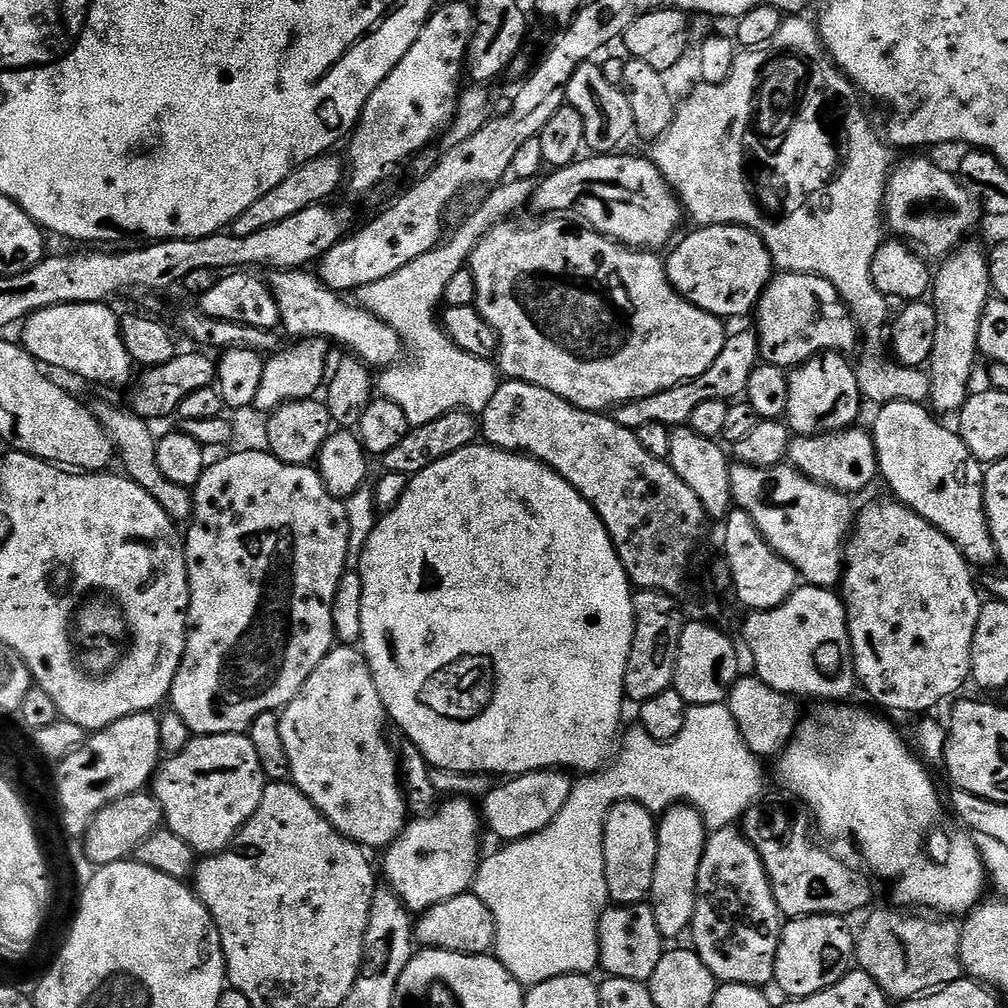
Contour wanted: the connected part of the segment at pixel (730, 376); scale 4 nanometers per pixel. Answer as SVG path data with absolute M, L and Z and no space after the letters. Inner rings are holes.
M755 331L736 332L725 339L722 354L718 354L714 366L706 370L706 374L698 374L698 378L687 380L685 384L674 386L670 390L662 390L658 394L650 394L650 398L638 398L634 402L626 402L615 409L614 418L618 426L633 430L647 426L650 422L662 422L667 428L678 428L687 425L690 414L702 402L736 402L747 393L750 374L754 374L756 365L761 363L760 342Z

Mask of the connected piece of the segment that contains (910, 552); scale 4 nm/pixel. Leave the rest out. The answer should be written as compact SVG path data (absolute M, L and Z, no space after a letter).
M887 498L881 504L868 504L863 509L859 509L858 515L854 521L854 527L847 537L846 540L846 555L844 557L844 579L842 581L842 599L844 602L844 607L848 610L848 633L850 634L850 642L852 643L852 662L856 665L856 679L858 681L859 687L864 688L868 691L868 696L876 704L881 704L884 708L889 708L892 712L924 712L920 714L928 714L931 708L936 708L939 706L943 700L951 701L953 697L957 695L956 691L963 686L964 683L969 683L970 677L972 675L972 643L974 642L974 630L978 626L978 618L980 617L980 610L982 607L982 599L976 593L976 580L972 575L974 575L974 569L967 560L964 559L964 556L958 550L958 546L954 546L954 542L950 542L950 538L946 538L946 534L942 534L942 530L938 530L930 522L926 522L926 518L922 518L918 515L913 508L908 508L906 505L897 502L895 499Z

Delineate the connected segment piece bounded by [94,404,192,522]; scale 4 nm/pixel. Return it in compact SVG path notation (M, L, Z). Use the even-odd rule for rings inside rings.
M112 404L95 405L94 411L98 422L106 430L106 434L112 439L112 446L115 455L118 457L118 464L122 467L123 475L129 476L172 520L177 522L188 522L192 518L192 489L178 486L176 482L170 482L162 470L158 470L158 454L156 453L157 433L152 433L149 421L143 416L137 416L135 412L127 407L115 408Z

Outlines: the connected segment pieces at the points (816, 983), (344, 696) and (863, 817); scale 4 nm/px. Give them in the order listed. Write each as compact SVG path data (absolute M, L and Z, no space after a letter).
M797 916L789 919L780 931L778 958L776 959L775 987L785 992L785 997L813 996L837 984L853 967L856 955L856 936L848 929L849 921L843 916Z
M356 646L333 647L332 651L326 654L326 658L322 658L322 662L318 662L314 674L310 674L310 678L306 678L302 690L298 690L295 698L282 709L279 713L279 718L282 742L286 745L286 758L290 758L291 783L295 784L298 791L302 794L306 794L306 798L310 798L310 802L314 802L316 809L330 821L334 826L334 830L338 830L347 840L353 840L354 843L359 844L365 850L373 850L372 848L387 850L391 848L408 824L410 813L405 800L405 791L401 785L401 762L398 759L398 752L396 748L392 749L392 744L388 741L387 728L390 728L388 711L384 709L384 703L378 694L378 686L374 686L374 678L370 674L368 659L365 658L363 651Z
M824 702L819 705L820 708L813 714L812 718L801 721L800 727L797 729L796 736L793 737L788 748L780 753L778 763L780 763L780 780L793 792L795 799L810 813L811 819L820 827L820 832L824 836L829 836L832 840L848 840L853 836L856 844L860 847L860 852L864 855L864 860L881 876L884 880L896 880L900 876L900 881L892 888L893 905L904 906L900 904L917 904L917 909L928 910L924 908L933 908L936 914L956 914L952 912L960 912L959 914L967 914L981 903L982 897L985 895L984 882L986 884L986 873L984 864L980 860L980 854L976 848L976 844L971 835L956 836L952 841L948 841L946 837L940 836L936 840L938 847L944 851L944 860L927 860L926 857L920 856L920 851L924 848L924 843L928 840L928 835L936 828L936 819L940 816L940 792L936 789L932 782L931 776L924 770L925 763L921 757L910 747L909 741L900 737L900 732L888 720L883 720L880 716L875 716L872 712L867 712L864 708L855 708L852 702Z

